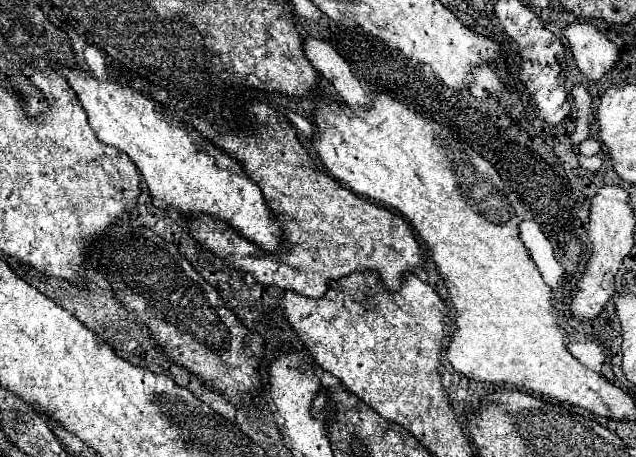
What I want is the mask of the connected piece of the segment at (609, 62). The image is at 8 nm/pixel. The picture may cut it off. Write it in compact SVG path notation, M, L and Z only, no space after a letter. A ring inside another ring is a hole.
M577 20L563 28L563 36L567 36L577 66L587 78L601 80L613 70L619 58L619 48L595 24Z

